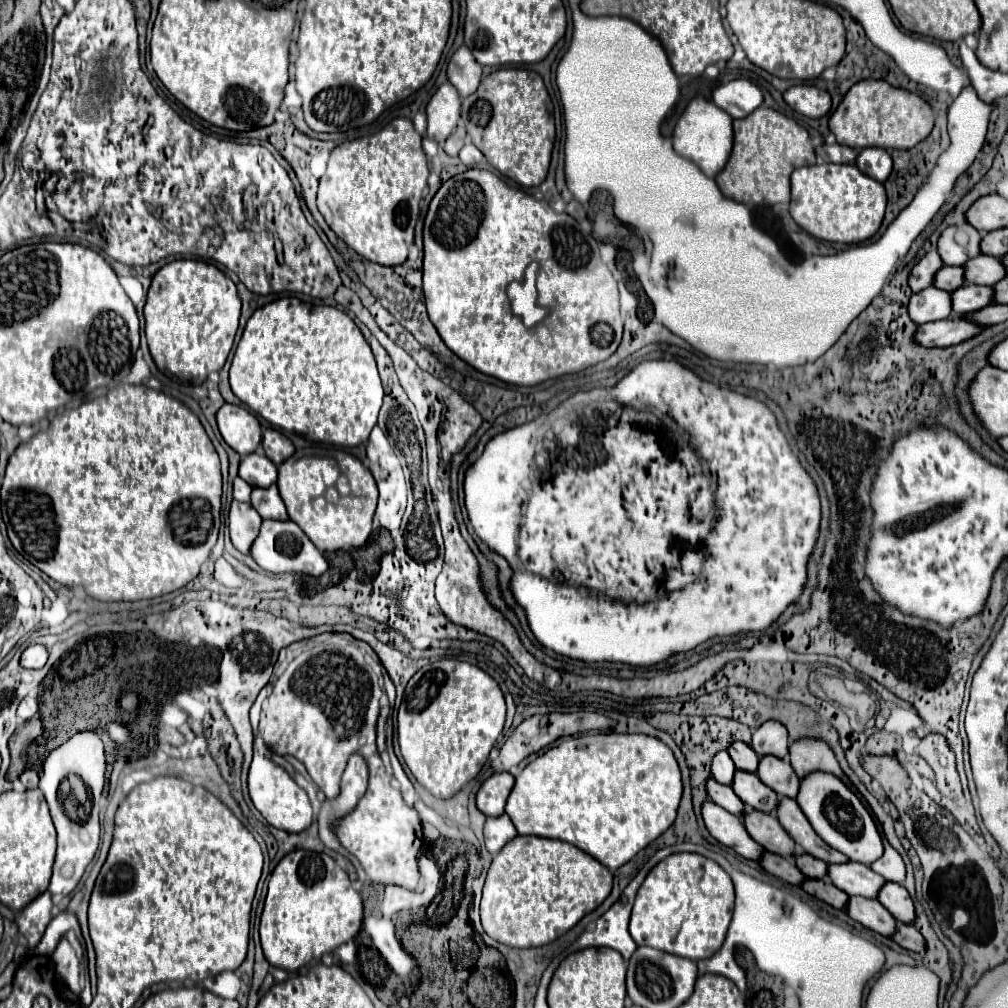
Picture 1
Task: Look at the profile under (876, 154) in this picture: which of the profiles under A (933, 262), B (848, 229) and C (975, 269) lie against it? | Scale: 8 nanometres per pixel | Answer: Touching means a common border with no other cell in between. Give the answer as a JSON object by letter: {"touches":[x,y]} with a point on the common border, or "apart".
{"A":"apart","B":{"touches":[868,175]},"C":"apart"}

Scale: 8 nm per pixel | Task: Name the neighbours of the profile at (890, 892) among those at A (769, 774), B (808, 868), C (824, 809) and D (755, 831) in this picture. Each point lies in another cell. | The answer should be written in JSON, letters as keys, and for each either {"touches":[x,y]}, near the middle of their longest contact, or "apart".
{"A":"apart","B":"apart","C":"apart","D":"apart"}

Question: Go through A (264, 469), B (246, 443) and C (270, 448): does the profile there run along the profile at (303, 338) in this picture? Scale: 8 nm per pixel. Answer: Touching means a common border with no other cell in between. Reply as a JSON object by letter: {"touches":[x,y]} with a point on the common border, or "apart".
{"A":"apart","B":{"touches":[251,411]},"C":{"touches":[281,430]}}

